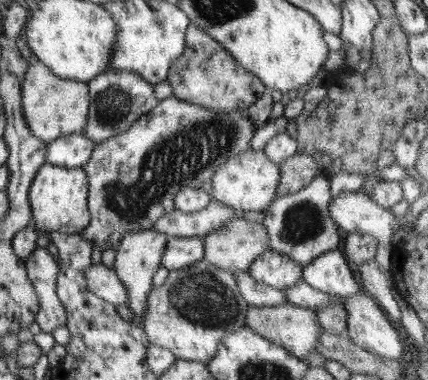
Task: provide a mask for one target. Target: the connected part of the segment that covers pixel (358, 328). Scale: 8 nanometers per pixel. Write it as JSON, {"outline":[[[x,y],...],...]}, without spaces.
{"outline":[[[363,291],[344,300],[347,333],[353,343],[377,357],[401,360],[403,339],[380,306]]]}

